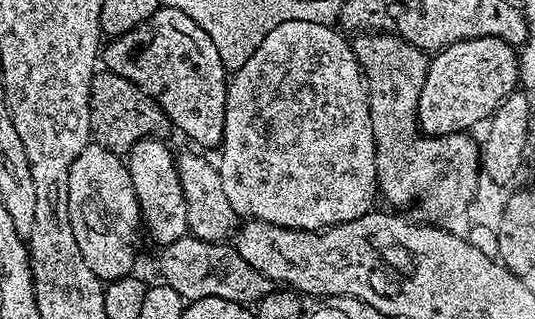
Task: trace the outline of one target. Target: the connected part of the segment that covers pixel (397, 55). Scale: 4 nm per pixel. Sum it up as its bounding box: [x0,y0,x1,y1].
[351,32,482,230]

